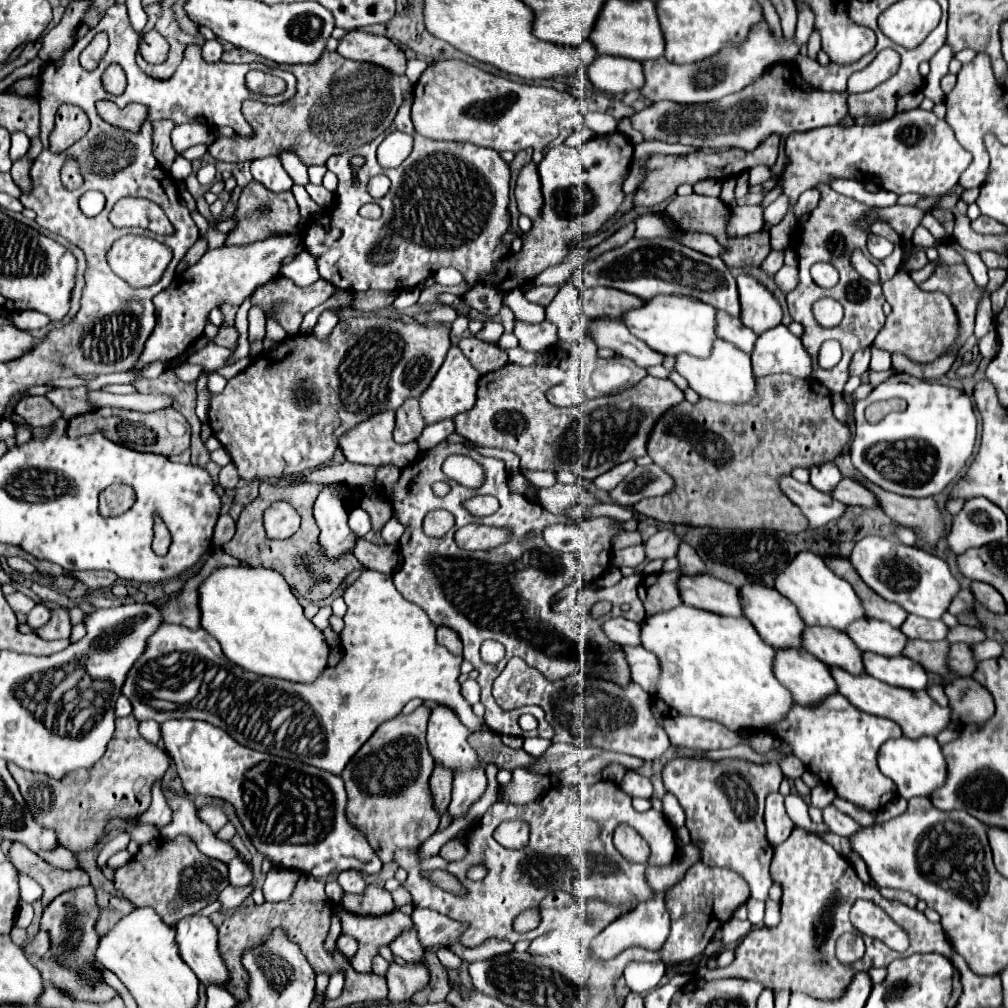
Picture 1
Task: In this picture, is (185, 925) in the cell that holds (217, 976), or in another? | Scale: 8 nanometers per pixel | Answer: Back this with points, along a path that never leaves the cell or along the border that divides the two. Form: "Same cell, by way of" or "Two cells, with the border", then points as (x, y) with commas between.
Same cell, by way of (208, 959), (185, 938)

